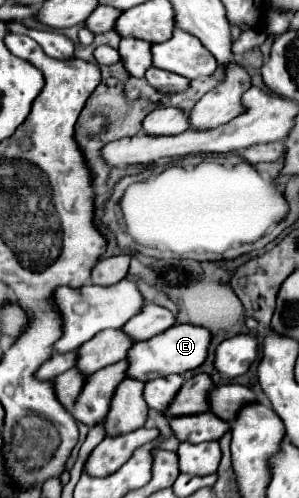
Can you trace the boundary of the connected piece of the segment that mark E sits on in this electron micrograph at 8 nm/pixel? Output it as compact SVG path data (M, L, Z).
M174 324L170 326L170 330L164 330L162 334L156 334L150 340L134 342L134 344L136 346L130 348L130 354L126 354L126 362L128 362L126 376L138 378L140 382L148 382L168 374L182 374L186 370L198 368L206 360L210 332L206 328L192 326L192 324Z

